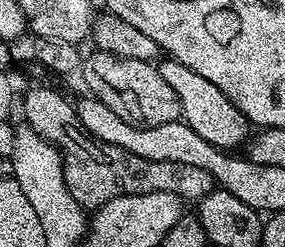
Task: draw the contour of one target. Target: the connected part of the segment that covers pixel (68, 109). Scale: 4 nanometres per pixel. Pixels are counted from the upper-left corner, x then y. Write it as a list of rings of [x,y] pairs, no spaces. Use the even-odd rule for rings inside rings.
[[[56,89],[30,90],[24,97],[24,117],[28,120],[25,121],[27,128],[33,129],[42,135],[42,139],[60,150],[66,187],[85,210],[95,211],[110,199],[118,199],[121,193],[134,195],[166,191],[180,198],[181,202],[199,203],[213,191],[214,182],[210,171],[202,167],[190,167],[190,163],[142,159],[142,155],[130,155],[130,151],[114,147],[114,143],[92,137],[82,127],[75,104],[71,100],[68,102]]]

